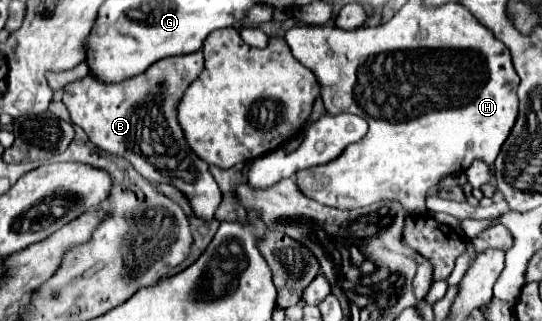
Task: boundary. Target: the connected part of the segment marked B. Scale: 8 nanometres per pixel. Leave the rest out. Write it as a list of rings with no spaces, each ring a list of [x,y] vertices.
[[[198,51],[198,53],[190,53],[190,57],[166,57],[162,61],[156,61],[154,65],[150,65],[150,69],[146,69],[146,73],[142,73],[142,77],[132,77],[130,81],[122,81],[118,85],[106,85],[106,83],[100,83],[86,75],[84,79],[72,81],[64,87],[62,101],[64,101],[66,109],[70,111],[72,123],[82,127],[84,133],[88,135],[88,139],[98,149],[108,151],[112,155],[126,157],[134,165],[134,169],[152,183],[168,183],[168,185],[180,189],[184,193],[184,197],[190,201],[194,215],[202,221],[212,221],[214,211],[218,209],[218,205],[222,201],[222,193],[220,193],[208,165],[202,159],[198,159],[186,145],[182,129],[176,121],[176,111],[174,111],[174,105],[178,103],[182,93],[188,89],[188,85],[200,75],[202,67],[204,67],[204,57],[202,57],[202,51]]]

